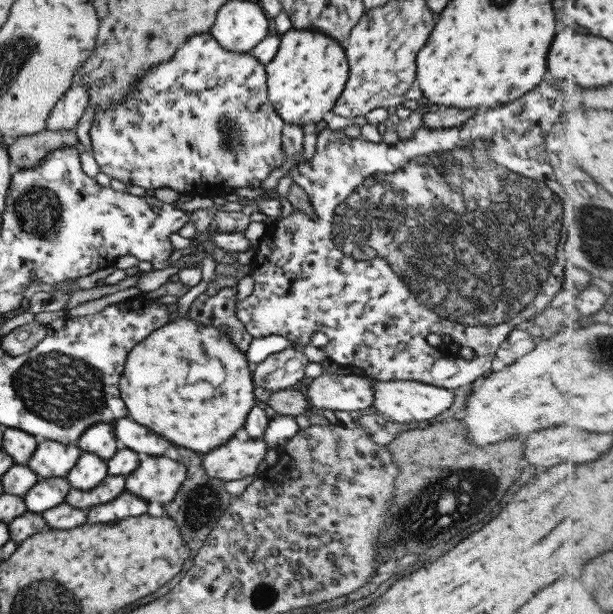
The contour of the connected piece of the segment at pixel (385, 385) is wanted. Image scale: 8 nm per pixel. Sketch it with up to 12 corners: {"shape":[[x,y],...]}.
{"shape":[[372,381],[371,405],[394,423],[428,421],[453,404],[451,389]]}

